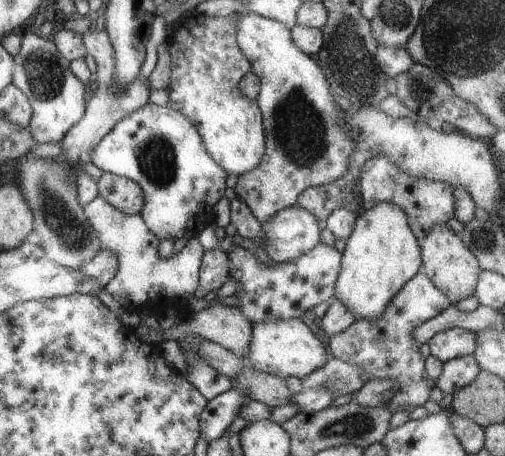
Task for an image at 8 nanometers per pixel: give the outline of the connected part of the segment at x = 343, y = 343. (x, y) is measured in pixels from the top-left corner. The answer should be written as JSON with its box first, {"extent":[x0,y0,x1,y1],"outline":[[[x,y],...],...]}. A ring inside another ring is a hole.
{"extent":[328,273,451,412],"outline":[[[416,273],[390,301],[386,312],[375,319],[355,319],[355,321],[338,334],[328,338],[332,357],[343,360],[352,366],[359,366],[368,379],[390,379],[399,384],[399,389],[392,395],[390,412],[411,412],[417,406],[430,400],[430,391],[435,382],[427,377],[425,358],[422,357],[413,335],[414,329],[427,320],[438,316],[451,304],[450,299],[428,278],[427,274]]]}

